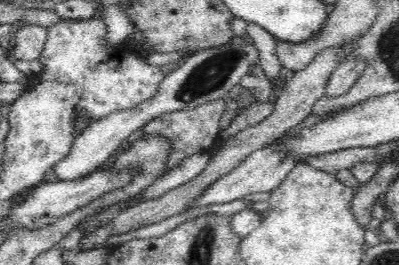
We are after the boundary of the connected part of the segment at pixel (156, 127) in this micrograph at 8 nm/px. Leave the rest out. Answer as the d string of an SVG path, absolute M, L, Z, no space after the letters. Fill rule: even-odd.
M230 96L193 107L193 109L181 109L181 111L172 111L156 117L143 127L143 132L153 136L163 136L163 138L169 138L173 142L173 151L169 153L167 157L167 171L171 171L176 165L179 165L188 155L195 155L201 152L207 152L209 147L215 145L217 137L222 133L219 128L221 123L221 117L223 117L223 111L227 109L229 103L237 103L237 99L232 99Z

